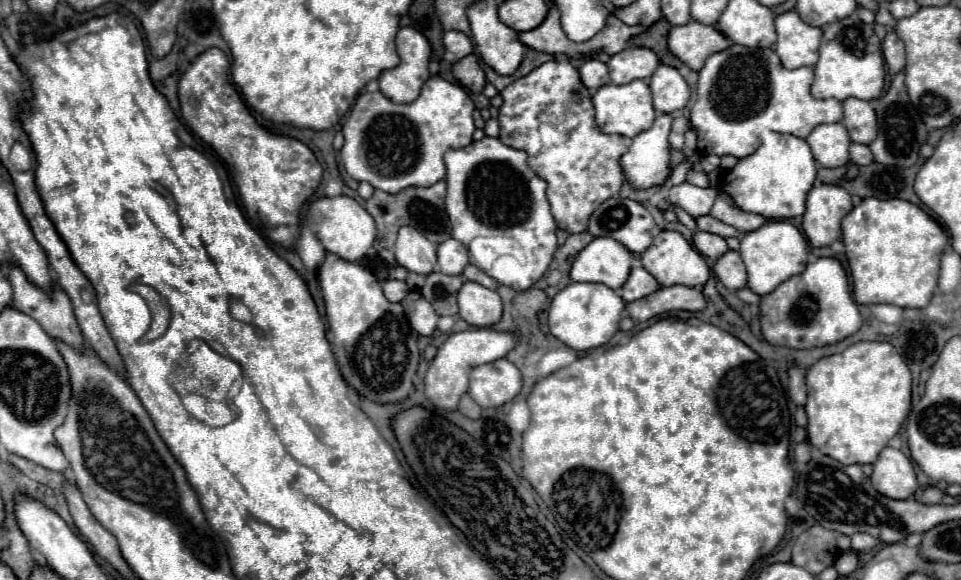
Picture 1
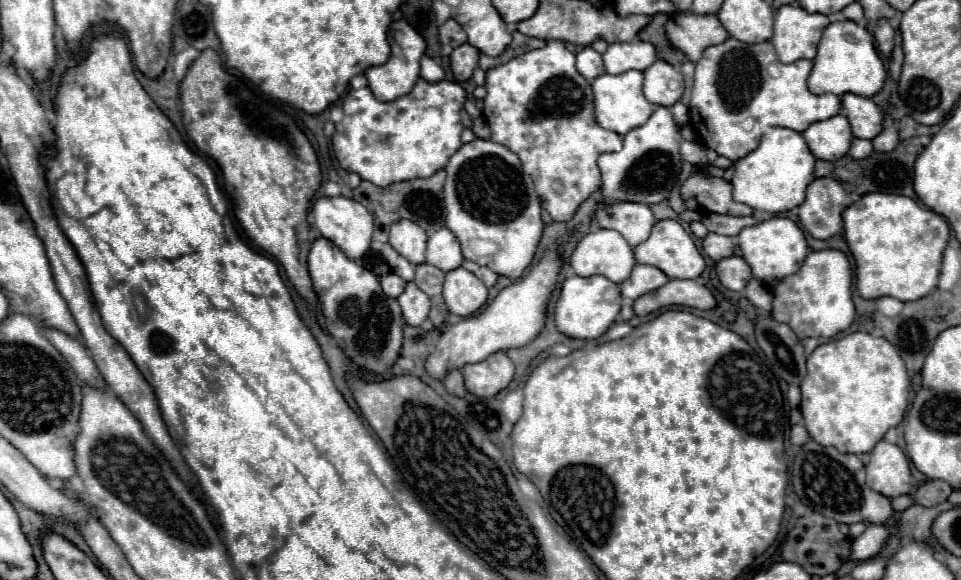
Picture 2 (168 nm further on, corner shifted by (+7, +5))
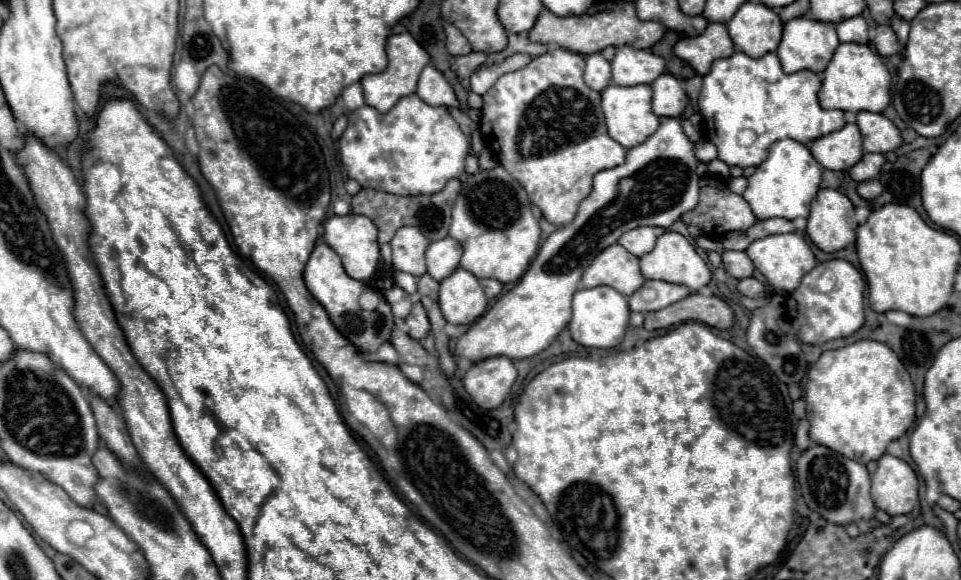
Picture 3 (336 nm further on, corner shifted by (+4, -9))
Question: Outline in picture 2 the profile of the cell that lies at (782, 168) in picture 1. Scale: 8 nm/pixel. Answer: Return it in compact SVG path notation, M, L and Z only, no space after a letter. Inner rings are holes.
M770 127L764 131L758 149L754 149L752 153L748 153L746 157L742 157L734 163L734 167L736 167L736 173L732 177L734 199L750 205L754 211L766 211L766 213L790 211L804 201L806 187L814 181L814 163L816 163L816 157L808 149L808 145L800 133L786 129L786 127Z

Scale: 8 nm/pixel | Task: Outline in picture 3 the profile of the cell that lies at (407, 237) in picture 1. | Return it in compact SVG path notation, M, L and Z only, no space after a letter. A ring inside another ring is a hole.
M401 227L395 237L391 239L393 249L393 267L405 273L411 273L415 277L421 277L425 267L425 249L429 241L423 237L423 233L415 227Z

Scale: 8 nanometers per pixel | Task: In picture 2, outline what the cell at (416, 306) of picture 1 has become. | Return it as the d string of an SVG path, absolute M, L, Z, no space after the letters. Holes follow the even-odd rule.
M412 281L406 285L406 291L398 297L398 303L402 307L402 315L404 315L406 323L412 327L420 327L424 323L424 319L428 317L430 299Z

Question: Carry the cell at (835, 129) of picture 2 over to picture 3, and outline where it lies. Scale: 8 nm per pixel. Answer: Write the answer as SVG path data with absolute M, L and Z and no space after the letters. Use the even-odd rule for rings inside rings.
M847 123L843 129L823 135L811 143L811 155L819 165L831 171L851 169L863 155L861 135L853 123Z

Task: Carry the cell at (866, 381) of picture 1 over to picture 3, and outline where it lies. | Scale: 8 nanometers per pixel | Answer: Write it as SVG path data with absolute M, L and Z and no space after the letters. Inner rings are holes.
M861 339L847 347L825 351L817 359L817 363L811 365L811 371L807 375L805 403L807 403L807 419L811 423L809 429L811 441L829 447L831 451L863 465L869 461L877 461L885 453L887 445L905 435L915 421L915 387L903 363L885 343L871 339Z

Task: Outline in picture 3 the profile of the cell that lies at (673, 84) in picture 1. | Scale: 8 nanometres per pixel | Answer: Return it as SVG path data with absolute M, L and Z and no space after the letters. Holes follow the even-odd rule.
M671 73L659 75L659 79L651 83L651 89L653 89L653 113L657 117L679 117L687 107L685 89L681 81Z

